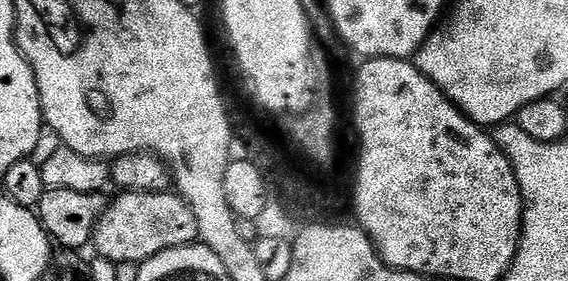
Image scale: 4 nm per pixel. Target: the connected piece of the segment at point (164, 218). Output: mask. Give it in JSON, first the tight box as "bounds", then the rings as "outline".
{"bounds":[92,192,199,265],"outline":[[[177,192],[164,193],[128,193],[117,194],[119,197],[109,202],[106,209],[95,223],[92,236],[93,252],[118,265],[129,261],[141,263],[160,251],[175,249],[181,245],[192,245],[199,240],[196,215],[188,207],[183,197]]]}

